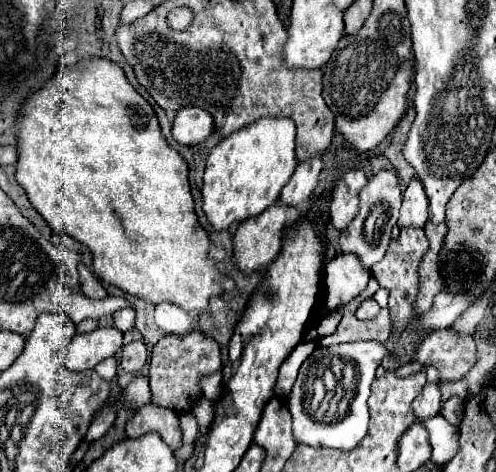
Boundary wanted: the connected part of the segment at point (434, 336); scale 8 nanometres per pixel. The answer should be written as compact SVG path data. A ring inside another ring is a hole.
M450 329L430 333L412 361L422 367L436 367L440 373L438 383L462 379L476 363L476 345L472 337L456 337Z

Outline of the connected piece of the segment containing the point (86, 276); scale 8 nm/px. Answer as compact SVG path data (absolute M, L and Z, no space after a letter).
M82 263L78 265L78 273L80 273L80 285L82 285L82 293L86 293L86 297L90 299L104 299L108 293L106 289L100 285L100 281L90 273L90 269L86 269Z

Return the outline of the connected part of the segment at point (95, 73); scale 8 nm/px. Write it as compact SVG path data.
M90 59L90 61L76 65L74 69L60 64L58 71L46 85L24 103L22 121L20 121L20 129L18 129L18 151L20 151L20 157L18 157L18 165L16 165L16 169L18 169L16 179L26 189L30 203L52 225L52 229L62 231L70 237L76 237L82 245L86 245L90 249L92 271L102 283L116 285L122 291L126 291L134 297L140 297L152 305L160 305L160 303L178 305L192 317L210 313L210 299L222 297L222 293L224 293L224 287L218 283L218 279L222 279L224 275L216 269L214 259L210 259L210 255L208 255L212 243L210 243L208 233L198 225L198 219L194 213L194 205L192 205L194 199L192 199L190 183L188 183L188 163L182 159L182 155L178 151L174 151L162 139L160 125L158 125L156 113L152 111L150 103L142 95L136 93L136 89L126 81L124 71L116 63L106 61L106 59Z

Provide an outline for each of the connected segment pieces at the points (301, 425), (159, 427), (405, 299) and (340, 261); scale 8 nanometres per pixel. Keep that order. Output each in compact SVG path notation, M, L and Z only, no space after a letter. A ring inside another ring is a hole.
M358 341L358 343L344 343L324 349L314 349L318 355L310 355L298 373L298 379L288 395L288 409L292 413L292 435L296 443L310 445L314 449L332 447L340 451L350 451L368 429L368 395L370 385L376 379L376 369L382 365L384 357L392 357L390 349L384 341ZM344 347L344 351L340 351ZM336 353L336 361L340 361L340 379L336 383L328 383L328 375L318 371L318 363L322 361L320 355Z
M146 403L142 409L134 413L134 417L126 423L126 435L130 439L140 437L144 433L156 431L172 449L182 445L182 433L178 427L178 415L170 409L158 407L154 403Z
M402 229L400 237L390 241L384 259L372 265L372 275L378 279L380 287L384 287L384 289L390 291L388 309L390 309L392 319L394 319L394 331L392 331L392 335L388 339L388 345L414 319L414 315L410 313L410 307L412 307L412 301L414 301L416 291L418 291L418 273L416 273L416 267L418 267L422 255L426 251L428 251L428 239L424 235L424 229Z
M340 253L330 259L324 267L324 309L322 315L336 311L338 307L346 305L350 299L360 295L370 279L370 269L366 269L358 255L354 253Z

